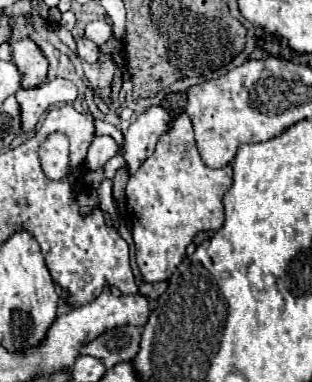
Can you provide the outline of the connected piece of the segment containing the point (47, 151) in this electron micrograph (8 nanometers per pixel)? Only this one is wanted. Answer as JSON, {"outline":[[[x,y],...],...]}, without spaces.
{"outline":[[[50,133],[42,141],[38,155],[40,155],[42,171],[48,179],[60,181],[68,175],[68,171],[70,171],[70,141],[64,133]]]}

